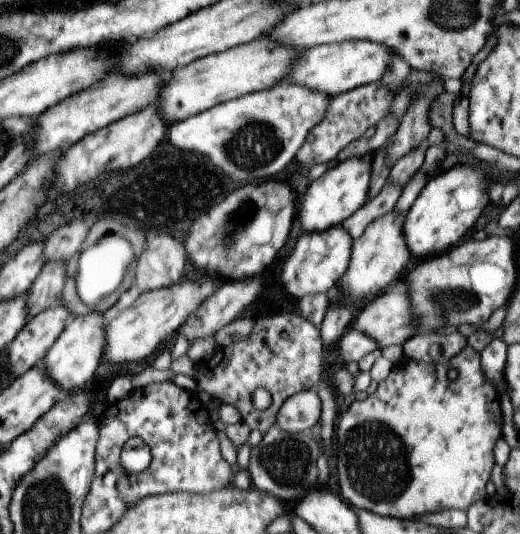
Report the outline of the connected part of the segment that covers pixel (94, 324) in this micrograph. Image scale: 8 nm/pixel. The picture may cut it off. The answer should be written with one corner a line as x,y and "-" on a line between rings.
92,310
70,318
43,357
42,366
47,369
49,376
61,387
63,393
72,388
85,387
94,377
105,346
105,323
102,315
102,312

